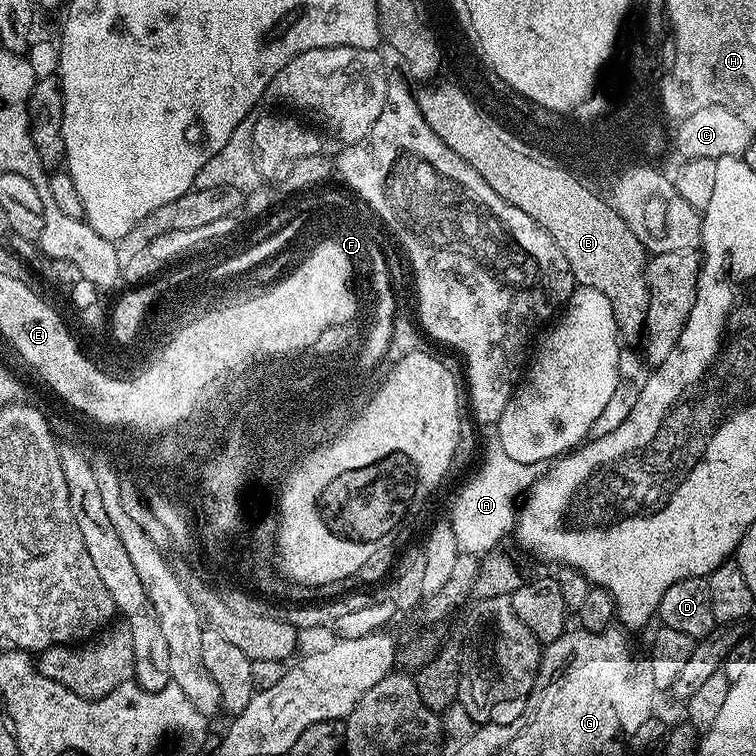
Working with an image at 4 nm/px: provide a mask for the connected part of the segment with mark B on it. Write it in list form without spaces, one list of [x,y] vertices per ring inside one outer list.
[[[420,90],[416,92],[416,101],[430,130],[434,130],[434,134],[444,140],[447,148],[454,150],[454,154],[478,170],[478,174],[482,174],[482,178],[500,198],[510,202],[510,206],[518,206],[522,214],[530,214],[530,218],[534,218],[534,222],[538,222],[546,234],[554,238],[558,250],[562,250],[562,254],[566,254],[566,262],[570,262],[573,281],[581,288],[598,290],[610,301],[610,310],[614,310],[614,322],[621,341],[628,346],[639,345],[648,322],[647,270],[650,256],[612,204],[604,208],[609,201],[603,195],[598,200],[592,200],[592,196],[588,196],[588,192],[584,192],[584,188],[580,188],[572,176],[564,176],[564,172],[560,172],[559,163],[550,164],[544,160],[544,156],[528,152],[528,148],[524,148],[524,144],[516,144],[508,132],[500,132],[500,128],[492,128],[492,124],[480,124],[480,116],[472,112],[472,104],[468,104],[468,100],[464,100],[464,96],[459,96],[459,93],[437,95]]]

